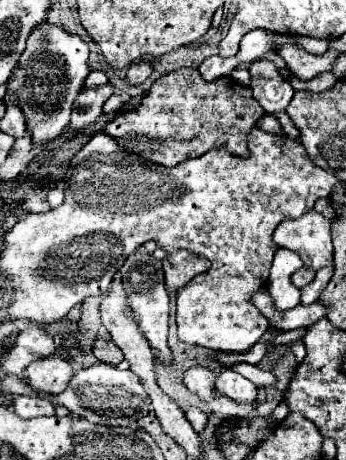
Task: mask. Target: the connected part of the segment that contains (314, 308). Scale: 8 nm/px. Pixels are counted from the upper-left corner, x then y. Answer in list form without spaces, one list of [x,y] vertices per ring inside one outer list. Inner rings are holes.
[[[318,302],[308,304],[308,306],[298,304],[296,308],[292,308],[292,328],[308,328],[322,316],[326,316],[326,306],[318,304]]]

